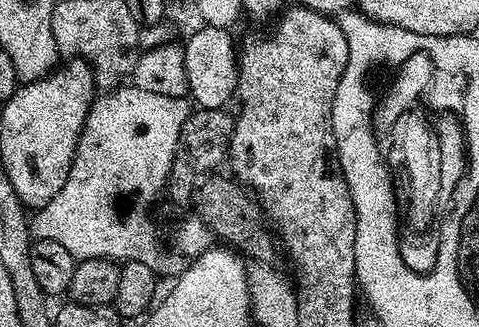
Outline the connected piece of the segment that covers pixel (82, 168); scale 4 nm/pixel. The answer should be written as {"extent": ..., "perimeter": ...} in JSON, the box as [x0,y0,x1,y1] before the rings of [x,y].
{"extent":[35,86,214,278],"perimeter":[[[120,86],[115,92],[116,96],[100,94],[93,99],[80,135],[80,145],[76,147],[72,169],[66,178],[66,186],[47,206],[35,213],[35,217],[40,219],[40,226],[44,226],[44,234],[40,239],[61,243],[77,261],[102,258],[117,262],[146,262],[146,266],[153,268],[161,277],[175,278],[214,244],[212,232],[203,220],[191,218],[185,222],[184,228],[177,230],[176,244],[170,245],[168,253],[164,253],[164,244],[148,213],[156,195],[165,191],[190,104],[184,96],[166,97],[133,86]]]}

